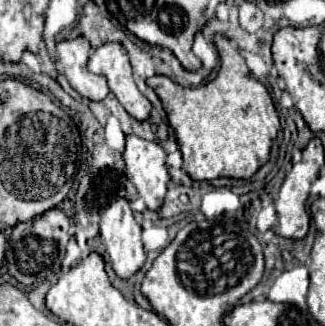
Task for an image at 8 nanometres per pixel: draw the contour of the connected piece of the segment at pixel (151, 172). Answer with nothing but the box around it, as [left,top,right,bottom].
[124,135,170,211]

